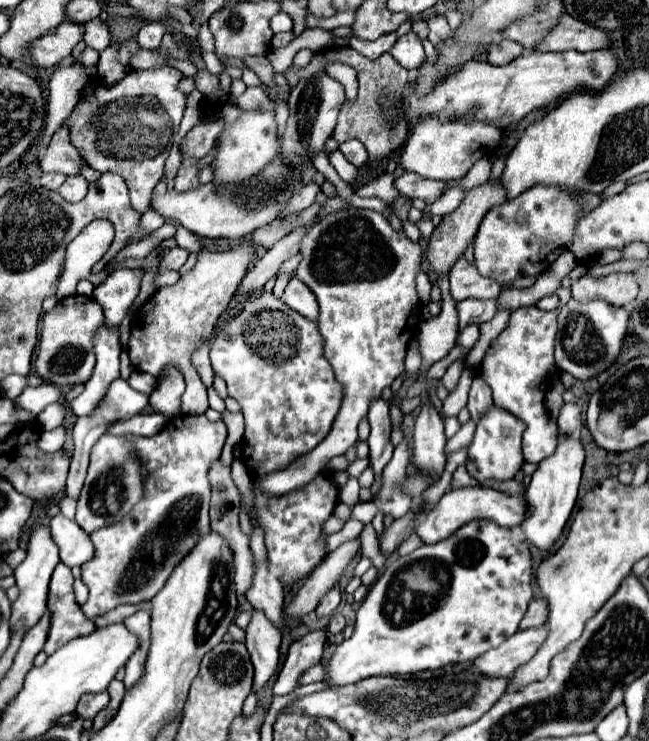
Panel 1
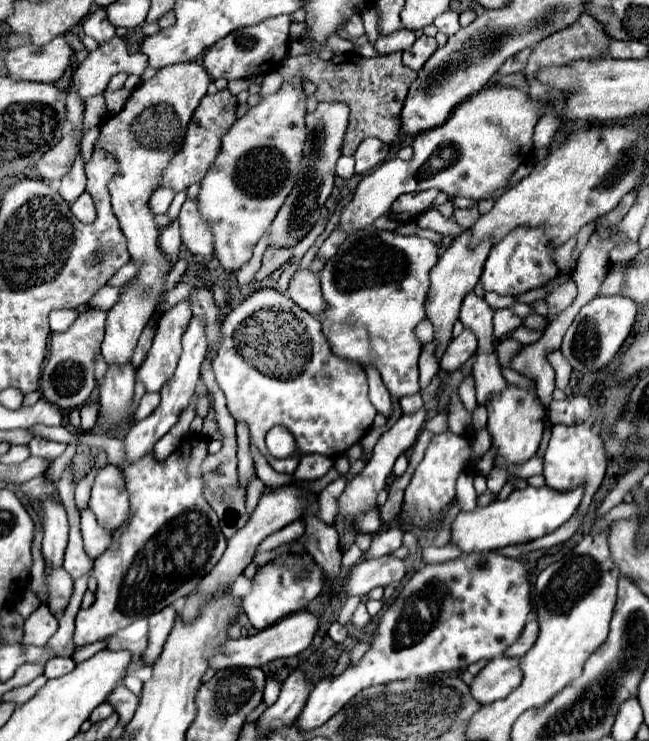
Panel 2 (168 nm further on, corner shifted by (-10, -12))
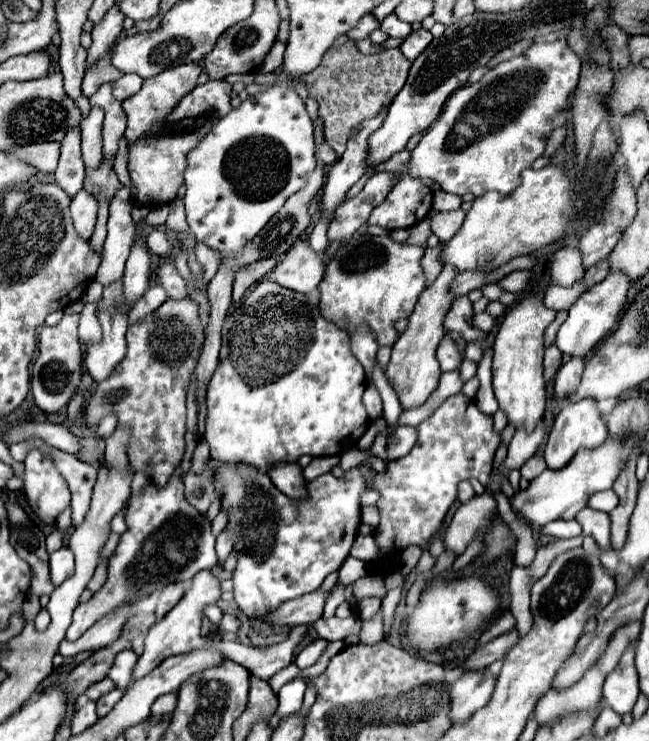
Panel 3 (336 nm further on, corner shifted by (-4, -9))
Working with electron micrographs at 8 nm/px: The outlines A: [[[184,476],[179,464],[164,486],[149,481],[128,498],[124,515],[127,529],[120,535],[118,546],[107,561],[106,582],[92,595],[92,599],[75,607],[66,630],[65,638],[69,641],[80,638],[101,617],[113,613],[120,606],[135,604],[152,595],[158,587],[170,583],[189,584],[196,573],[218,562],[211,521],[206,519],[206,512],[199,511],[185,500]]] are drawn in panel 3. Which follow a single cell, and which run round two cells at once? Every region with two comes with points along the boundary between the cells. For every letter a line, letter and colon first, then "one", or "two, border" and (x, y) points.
A: one

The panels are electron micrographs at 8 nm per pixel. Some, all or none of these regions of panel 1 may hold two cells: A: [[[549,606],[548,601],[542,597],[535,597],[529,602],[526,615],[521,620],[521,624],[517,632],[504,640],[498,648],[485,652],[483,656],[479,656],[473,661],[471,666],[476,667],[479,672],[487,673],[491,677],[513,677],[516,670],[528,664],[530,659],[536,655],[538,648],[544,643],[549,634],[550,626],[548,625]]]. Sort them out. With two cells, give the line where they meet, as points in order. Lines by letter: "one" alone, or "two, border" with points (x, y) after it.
A: two, border (546, 623), (532, 626), (519, 629)

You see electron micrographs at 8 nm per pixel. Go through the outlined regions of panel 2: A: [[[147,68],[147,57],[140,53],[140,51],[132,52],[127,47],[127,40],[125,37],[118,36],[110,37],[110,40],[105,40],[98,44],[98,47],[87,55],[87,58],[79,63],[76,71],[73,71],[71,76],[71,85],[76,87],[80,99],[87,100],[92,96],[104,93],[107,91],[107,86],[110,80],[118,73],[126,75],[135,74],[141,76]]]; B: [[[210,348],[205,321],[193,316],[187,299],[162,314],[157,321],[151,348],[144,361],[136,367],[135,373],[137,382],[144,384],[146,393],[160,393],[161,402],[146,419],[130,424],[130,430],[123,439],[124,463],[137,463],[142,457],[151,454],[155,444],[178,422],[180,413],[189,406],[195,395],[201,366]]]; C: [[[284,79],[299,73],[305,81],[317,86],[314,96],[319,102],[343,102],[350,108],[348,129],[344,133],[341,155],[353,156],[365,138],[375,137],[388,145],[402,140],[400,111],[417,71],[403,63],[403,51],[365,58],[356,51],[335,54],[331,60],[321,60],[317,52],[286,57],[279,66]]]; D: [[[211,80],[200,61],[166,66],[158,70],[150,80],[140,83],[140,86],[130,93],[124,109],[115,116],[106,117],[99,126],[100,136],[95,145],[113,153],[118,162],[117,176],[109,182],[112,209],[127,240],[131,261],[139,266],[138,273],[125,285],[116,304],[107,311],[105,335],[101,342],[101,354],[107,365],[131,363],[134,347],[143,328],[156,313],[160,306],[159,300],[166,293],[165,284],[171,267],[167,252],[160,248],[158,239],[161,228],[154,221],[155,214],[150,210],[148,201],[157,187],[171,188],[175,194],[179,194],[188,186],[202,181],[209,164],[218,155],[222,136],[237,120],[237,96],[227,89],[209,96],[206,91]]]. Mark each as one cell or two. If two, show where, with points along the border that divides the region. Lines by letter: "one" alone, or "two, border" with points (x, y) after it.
A: one
B: two, border (193, 317), (182, 334), (182, 351), (173, 375), (160, 392)
C: one
D: two, border (205, 93), (187, 122), (181, 145), (159, 174), (158, 186)

